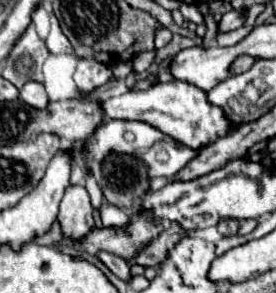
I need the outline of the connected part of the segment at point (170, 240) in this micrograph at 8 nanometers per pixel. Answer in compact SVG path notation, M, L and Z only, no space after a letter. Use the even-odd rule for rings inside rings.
M173 222L173 224L169 224L169 228L167 228L165 232L161 232L155 240L151 240L147 246L143 246L135 258L127 260L127 264L129 264L129 266L139 264L139 266L153 266L153 268L157 268L159 262L165 260L167 250L169 250L179 238L183 238L183 236L185 236L185 230L183 230L179 224Z

